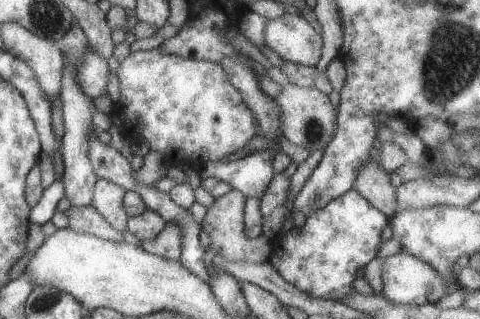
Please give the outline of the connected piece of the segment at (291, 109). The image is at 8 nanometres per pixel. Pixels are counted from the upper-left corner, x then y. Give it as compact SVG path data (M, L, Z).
M292 83L282 87L282 92L275 97L280 106L280 122L282 134L299 147L306 148L310 153L324 150L333 139L332 135L337 124L337 110L330 102L330 98L317 87L299 87Z

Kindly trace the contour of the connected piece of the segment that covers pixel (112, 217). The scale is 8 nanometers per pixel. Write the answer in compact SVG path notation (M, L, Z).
M104 178L98 179L94 186L92 205L104 216L106 222L123 234L127 229L129 216L124 208L125 188Z

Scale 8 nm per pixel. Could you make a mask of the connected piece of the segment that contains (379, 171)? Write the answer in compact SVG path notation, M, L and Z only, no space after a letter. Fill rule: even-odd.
M370 159L360 168L354 180L354 189L388 218L392 218L397 211L397 188L391 184L390 176L391 173L381 164Z

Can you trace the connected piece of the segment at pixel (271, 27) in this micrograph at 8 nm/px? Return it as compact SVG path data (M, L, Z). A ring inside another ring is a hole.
M286 13L282 18L268 19L264 42L284 61L291 63L315 67L322 56L323 38L302 15Z

